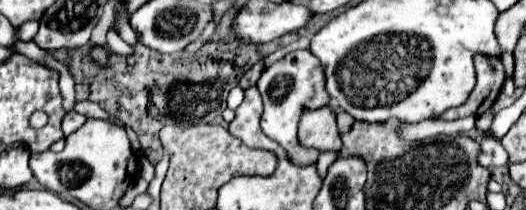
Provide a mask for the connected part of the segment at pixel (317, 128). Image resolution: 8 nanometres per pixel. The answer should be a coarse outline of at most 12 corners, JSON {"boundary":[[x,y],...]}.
{"boundary":[[334,109],[306,111],[298,141],[320,153],[342,149]]}

